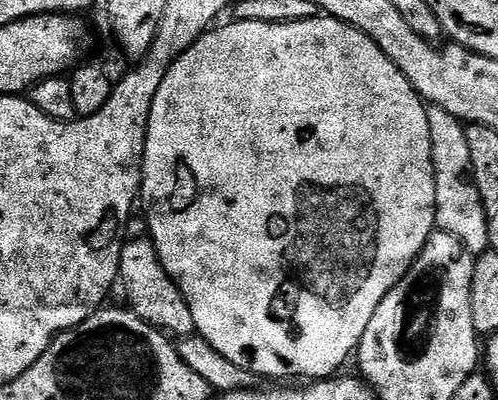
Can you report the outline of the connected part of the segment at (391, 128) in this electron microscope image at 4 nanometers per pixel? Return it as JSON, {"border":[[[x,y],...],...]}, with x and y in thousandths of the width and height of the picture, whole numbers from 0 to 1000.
{"border":[[[639,40],[606,55],[554,55],[552,60],[520,60],[518,55],[462,53],[462,65],[438,63],[422,73],[367,140],[359,140],[343,160],[335,190],[327,190],[327,210],[319,210],[319,230],[311,230],[311,250],[303,260],[299,315],[291,325],[291,398],[283,413],[281,513],[291,513],[291,545],[299,553],[297,593],[315,625],[327,670],[351,700],[359,730],[367,730],[367,750],[376,750],[376,770],[384,770],[388,823],[440,890],[456,890],[456,900],[480,910],[480,920],[496,920],[518,935],[526,950],[540,945],[620,945],[612,950],[659,950],[679,933],[677,925],[693,903],[711,893],[713,878],[729,850],[729,830],[737,830],[737,810],[745,810],[745,790],[753,790],[753,770],[797,718],[807,690],[821,678],[837,638],[857,610],[857,600],[873,580],[878,560],[878,513],[873,510],[873,420],[865,390],[865,310],[855,258],[833,230],[833,220],[793,170],[793,160],[765,123],[729,80],[711,65],[699,65],[677,45]]]}

